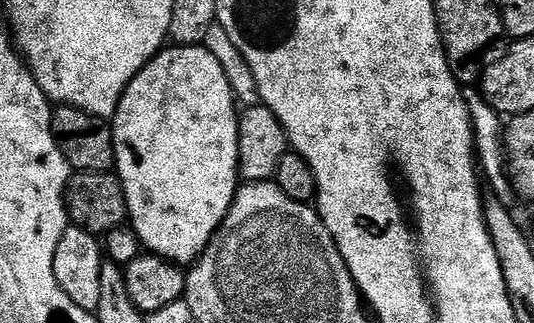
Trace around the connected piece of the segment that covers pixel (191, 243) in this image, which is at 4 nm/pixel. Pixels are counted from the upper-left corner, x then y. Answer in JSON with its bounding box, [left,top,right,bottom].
[112,46,240,266]

